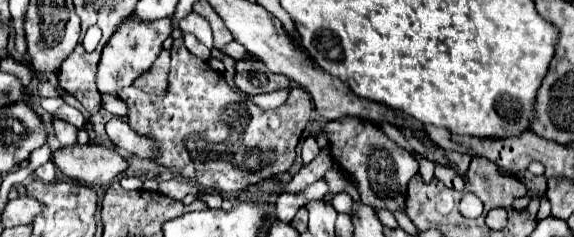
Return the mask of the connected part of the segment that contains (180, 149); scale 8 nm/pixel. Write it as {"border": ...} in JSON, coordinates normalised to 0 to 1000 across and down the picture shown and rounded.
{"border":[[[319,169],[301,177],[294,346],[298,354],[284,405],[260,397],[242,371],[218,371],[214,388],[207,388],[207,414],[218,422],[225,447],[221,481],[225,532],[242,574],[256,574],[274,608],[270,667],[263,667],[267,684],[294,709],[305,743],[326,751],[354,785],[357,802],[378,802],[378,810],[413,810],[430,793],[434,776],[448,776],[462,751],[483,743],[507,709],[514,675],[514,624],[545,473],[542,405],[535,380],[507,371],[500,430],[479,464],[448,456],[437,422],[413,405],[395,363],[389,312],[375,304],[357,253],[336,236],[322,203]]]}

